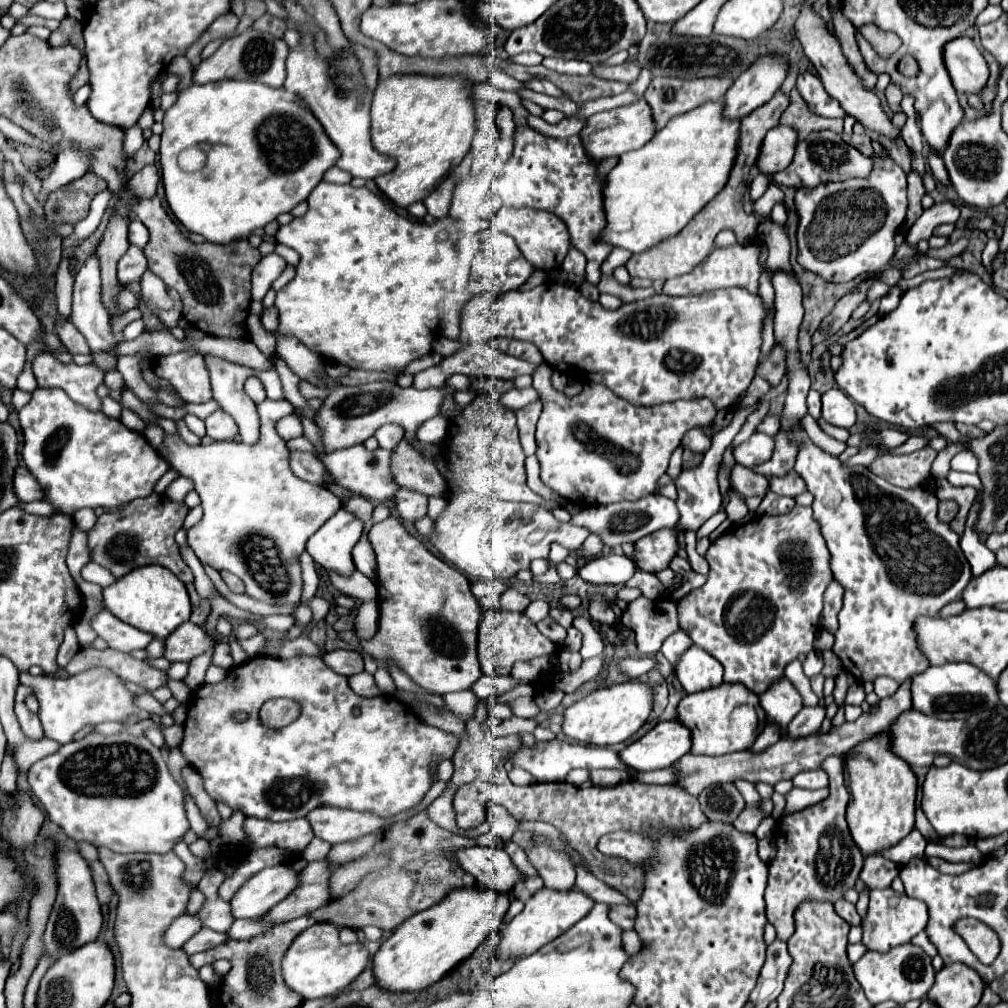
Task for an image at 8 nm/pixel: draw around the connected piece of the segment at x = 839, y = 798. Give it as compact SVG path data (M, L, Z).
M830 756L822 762L822 768L828 772L830 776L830 794L828 798L824 798L822 802L788 814L784 820L778 822L776 830L774 830L774 840L776 840L776 858L768 864L770 868L770 876L768 876L768 886L766 886L766 918L768 922L776 928L776 938L778 940L788 940L794 932L794 910L796 906L806 900L806 898L814 898L814 900L828 900L828 902L836 902L842 898L842 892L852 888L854 882L858 880L858 874L862 870L862 862L864 856L858 850L858 846L852 842L852 836L848 840L848 826L846 826L846 818L844 818L844 810L848 804L848 790L844 786L844 759L840 756Z

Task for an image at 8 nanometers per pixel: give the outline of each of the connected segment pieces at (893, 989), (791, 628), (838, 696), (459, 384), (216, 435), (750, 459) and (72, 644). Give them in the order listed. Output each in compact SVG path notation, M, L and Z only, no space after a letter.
M914 944L896 946L894 950L890 950L886 954L874 954L868 950L854 964L854 974L856 974L856 980L860 982L862 990L866 992L866 998L872 1004L880 1004L884 1000L894 1000L900 1006L906 1004L908 1000L924 998L926 992L930 990L930 986L934 984L934 976L936 976L930 956Z
M796 506L784 516L758 516L748 524L724 532L711 543L705 558L709 564L708 582L676 602L680 630L724 666L724 682L744 684L750 692L760 696L774 682L784 678L784 668L798 658L798 654L812 650L820 626L822 594L832 582L832 570L828 566L830 554L820 534L820 526L812 516L812 508L802 506Z
M842 671L835 678L835 688L833 690L833 697L837 705L843 705L849 687L856 682L856 679L846 671Z
M454 374L447 379L446 384L456 391L468 390L470 388L470 378L464 374Z
M218 408L216 412L212 412L204 422L206 422L206 434L214 440L228 440L228 438L234 438L238 428L236 428L236 422L230 418L230 414L222 414L222 410Z
M752 434L748 442L736 446L736 450L732 452L734 462L740 466L746 466L746 468L758 466L770 458L772 448L774 448L774 438L770 438L766 434Z
M67 626L64 630L64 640L58 649L56 657L59 667L64 668L79 649L80 647L74 628Z

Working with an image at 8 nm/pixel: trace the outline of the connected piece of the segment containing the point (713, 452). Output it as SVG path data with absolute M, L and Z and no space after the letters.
M728 426L724 428L722 432L716 434L716 444L712 444L712 448L704 454L704 460L698 468L694 470L684 470L680 474L680 478L676 480L676 488L678 488L678 498L676 498L676 504L678 504L678 512L680 512L680 528L684 530L694 530L698 532L700 526L710 518L714 516L718 510L720 510L720 502L722 502L722 496L720 496L720 490L718 490L718 480L716 480L716 474L718 474L718 462L724 454L724 450L728 448L728 444L732 442L732 438L738 434L742 426Z

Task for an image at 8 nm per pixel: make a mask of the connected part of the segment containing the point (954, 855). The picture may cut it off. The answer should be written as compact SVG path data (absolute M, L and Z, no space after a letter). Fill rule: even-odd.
M928 844L926 856L938 856L948 862L972 862L972 864L982 862L982 852L974 844L964 846L964 848L946 848L940 844Z

